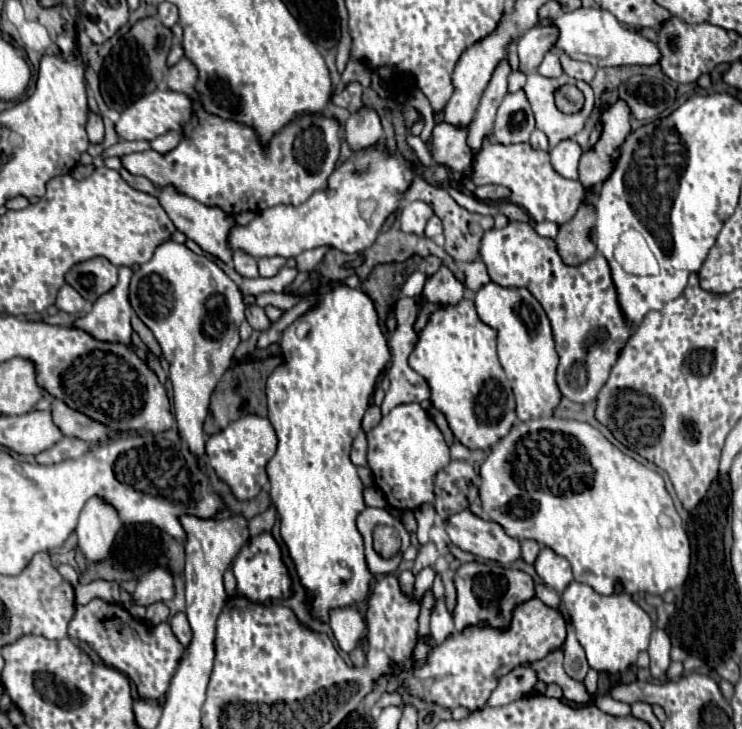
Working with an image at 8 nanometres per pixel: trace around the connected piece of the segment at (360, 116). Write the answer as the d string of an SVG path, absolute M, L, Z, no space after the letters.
M362 106L360 110L350 114L350 118L344 124L344 130L346 130L346 140L352 146L352 150L372 146L382 138L380 114L370 106Z

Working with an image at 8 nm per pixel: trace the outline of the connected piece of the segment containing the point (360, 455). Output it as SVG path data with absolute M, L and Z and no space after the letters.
M360 430L354 444L352 444L352 462L356 466L366 466L366 448L368 448L366 434L364 434L364 430Z

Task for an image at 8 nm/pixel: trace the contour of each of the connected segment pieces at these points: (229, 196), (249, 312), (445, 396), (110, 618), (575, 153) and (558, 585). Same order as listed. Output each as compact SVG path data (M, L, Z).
M198 106L198 116L194 114L192 120L184 126L184 138L172 152L168 152L166 156L160 156L154 150L128 154L128 156L122 156L122 166L130 174L146 176L156 186L172 184L182 194L188 194L190 198L200 200L206 206L220 206L226 214L236 216L244 210L260 212L260 210L266 210L266 208L278 206L278 204L298 206L298 204L306 202L316 190L326 188L326 180L332 174L332 170L338 162L338 154L340 154L340 136L338 134L340 134L340 126L332 116L308 114L308 116L296 118L290 124L286 124L282 128L282 132L270 140L268 148L262 150L258 136L252 128L212 116Z
M244 294L244 304L246 304L246 320L254 330L268 330L270 328L270 320L264 314L264 308L256 306L256 298L250 294Z
M462 300L458 306L444 306L442 310L434 312L420 332L420 340L410 354L410 366L426 378L432 390L432 404L446 416L450 430L454 432L456 440L464 444L468 450L486 450L494 446L500 438L508 434L516 420L514 412L514 394L510 382L498 362L496 356L496 330L486 326L474 308L474 300Z
M96 598L86 606L76 606L76 614L68 626L68 634L72 638L88 642L106 664L114 666L130 680L134 680L142 698L164 702L168 682L172 680L172 674L176 672L178 660L184 652L182 644L174 638L166 622L160 626L144 626L142 622L134 620L122 606L108 604Z
M562 140L550 152L552 168L560 176L576 180L578 178L578 160L580 160L580 156L582 156L582 148L574 140Z
M542 546L534 566L544 584L556 592L562 592L572 582L570 562L566 558L560 558L554 550L548 550L548 546Z

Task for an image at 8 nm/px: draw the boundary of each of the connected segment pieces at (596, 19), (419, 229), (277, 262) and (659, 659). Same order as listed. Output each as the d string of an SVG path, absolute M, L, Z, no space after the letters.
M578 8L574 12L562 12L552 18L552 26L558 28L554 48L568 54L572 60L590 62L592 66L634 66L634 64L658 64L660 52L654 42L646 40L638 30L624 28L608 10L602 8Z
M404 202L404 208L400 212L400 228L406 234L424 234L424 226L428 218L432 216L432 208L426 202Z
M276 256L276 258L260 258L260 260L258 260L260 276L264 276L264 278L276 276L282 266L286 266L286 260L280 258L280 256Z
M654 630L648 646L650 654L650 672L654 678L660 678L666 674L670 666L670 638L664 630Z

